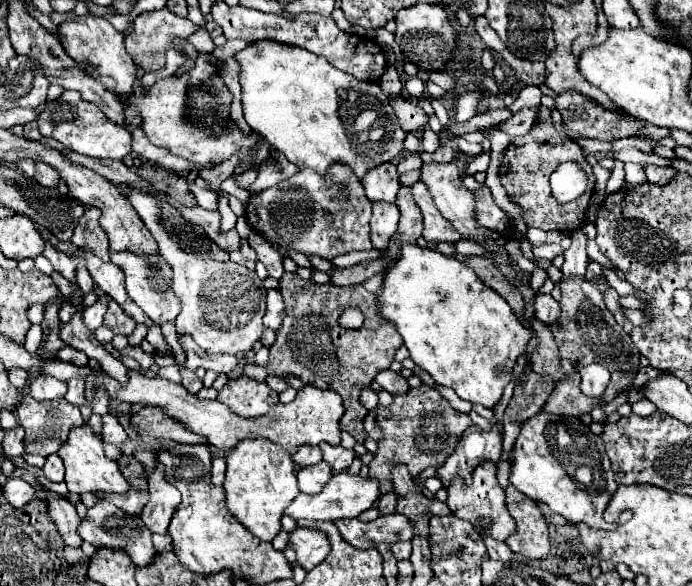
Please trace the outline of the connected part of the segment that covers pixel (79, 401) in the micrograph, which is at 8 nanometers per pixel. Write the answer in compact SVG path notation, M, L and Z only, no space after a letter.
M70 378L66 384L68 384L66 400L76 404L76 406L86 404L86 400L84 400L84 380L82 378Z

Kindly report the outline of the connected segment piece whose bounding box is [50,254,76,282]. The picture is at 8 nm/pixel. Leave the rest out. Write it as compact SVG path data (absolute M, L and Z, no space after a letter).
M62 254L62 258L60 258L60 260L50 260L50 262L52 262L54 270L56 270L56 272L60 272L66 280L76 282L76 280L74 280L74 270L76 270L76 266L74 266L74 262L72 262L70 258L66 258L66 256Z

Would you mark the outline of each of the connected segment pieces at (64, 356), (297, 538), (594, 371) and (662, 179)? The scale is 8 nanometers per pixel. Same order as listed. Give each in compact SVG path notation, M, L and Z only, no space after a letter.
M66 346L57 353L57 357L63 361L71 362L78 366L87 365L89 358L82 351L76 350L71 346Z
M296 526L290 532L288 546L296 552L298 556L296 562L304 570L312 570L318 562L322 562L328 556L328 550L330 550L330 542L324 536L324 532L302 528L302 526Z
M590 364L590 366L582 366L578 368L580 376L582 376L582 384L580 384L580 390L584 394L588 394L590 398L598 398L606 386L608 386L608 380L610 380L610 374L604 366L600 364Z
M650 164L644 166L644 172L646 172L648 182L660 184L660 186L662 184L668 184L670 178L676 176L676 170L672 170L672 168L660 168L660 166L650 166Z

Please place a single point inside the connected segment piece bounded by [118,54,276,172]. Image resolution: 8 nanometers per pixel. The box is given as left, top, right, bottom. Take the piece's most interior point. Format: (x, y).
(164, 107)

